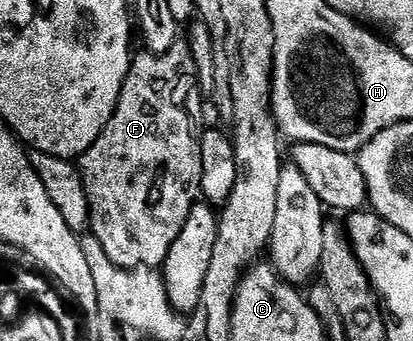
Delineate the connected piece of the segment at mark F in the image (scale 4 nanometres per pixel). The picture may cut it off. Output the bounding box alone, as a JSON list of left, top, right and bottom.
[79,40,205,270]

